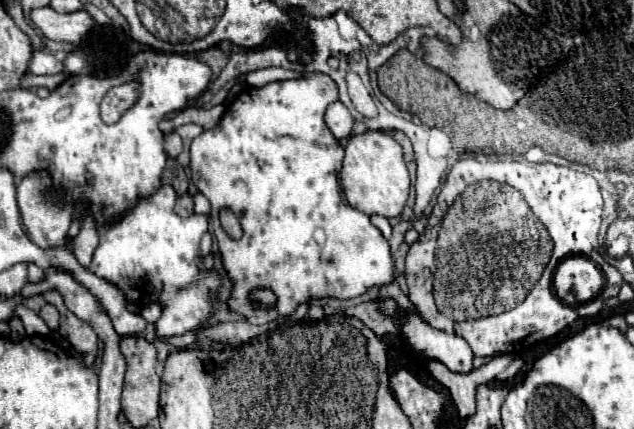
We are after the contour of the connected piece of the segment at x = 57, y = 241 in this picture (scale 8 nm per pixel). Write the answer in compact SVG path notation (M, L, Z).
M33 173L25 179L17 181L17 203L19 203L19 211L23 217L23 225L27 229L29 239L43 249L51 249L51 247L67 247L73 249L73 239L69 237L69 225L71 225L71 207L59 207L57 203L47 203L41 197L41 189L49 187L51 179L47 173Z

